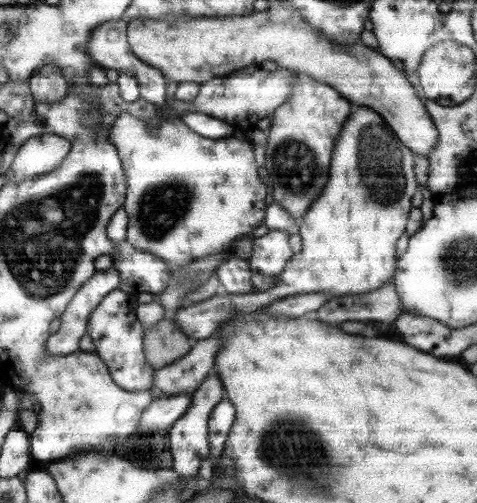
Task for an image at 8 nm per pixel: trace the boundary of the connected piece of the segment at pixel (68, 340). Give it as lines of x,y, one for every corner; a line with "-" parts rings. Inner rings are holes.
114,258
113,263
110,268
104,271
96,272
95,275
92,275
92,280
87,280
86,283
83,283
83,286
79,288
79,291
76,292
74,298
71,300
70,303
68,303
67,310
63,312
63,315
58,319
60,325
59,330
56,333
51,333
50,338
47,342
47,351
51,355
72,355
76,351
80,351
80,343
82,338
84,338
87,335
87,324
90,318
90,315
92,312
94,312
94,309
104,300
104,297
113,290
118,289
118,286
120,286
121,281
121,274
118,272
117,269
118,266
114,264

